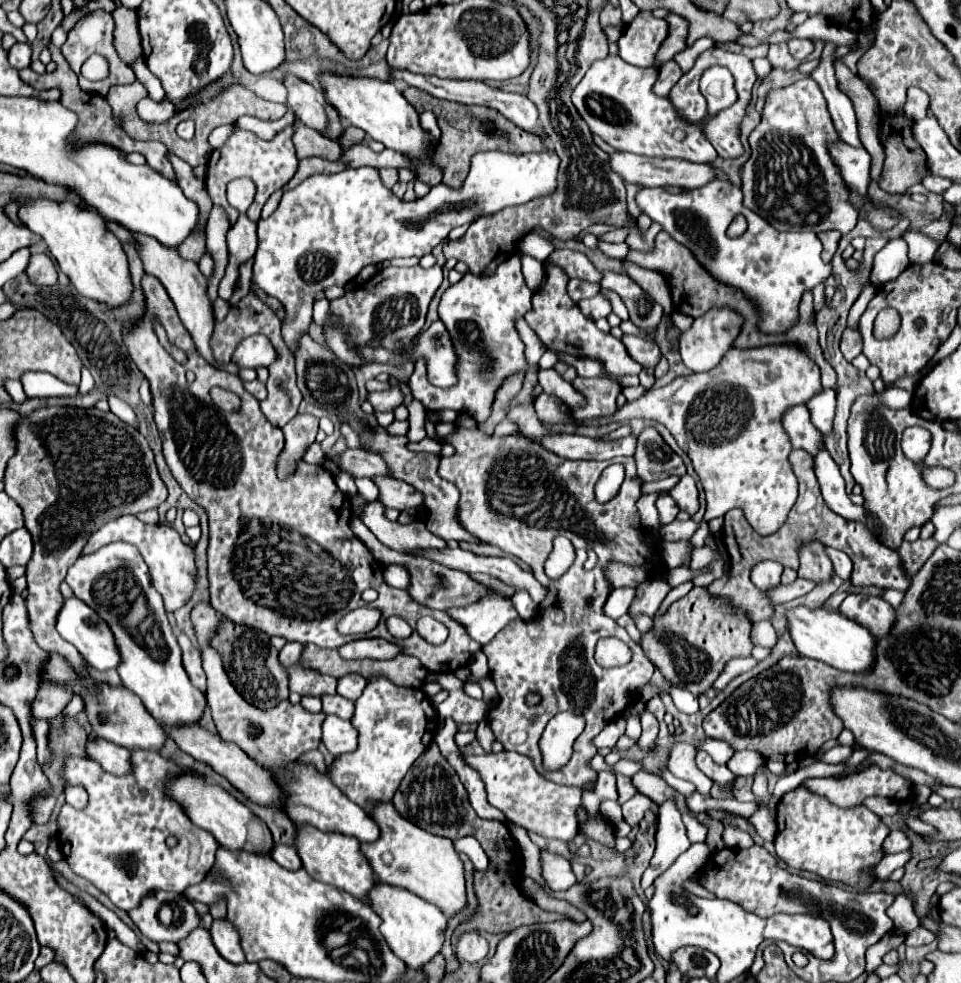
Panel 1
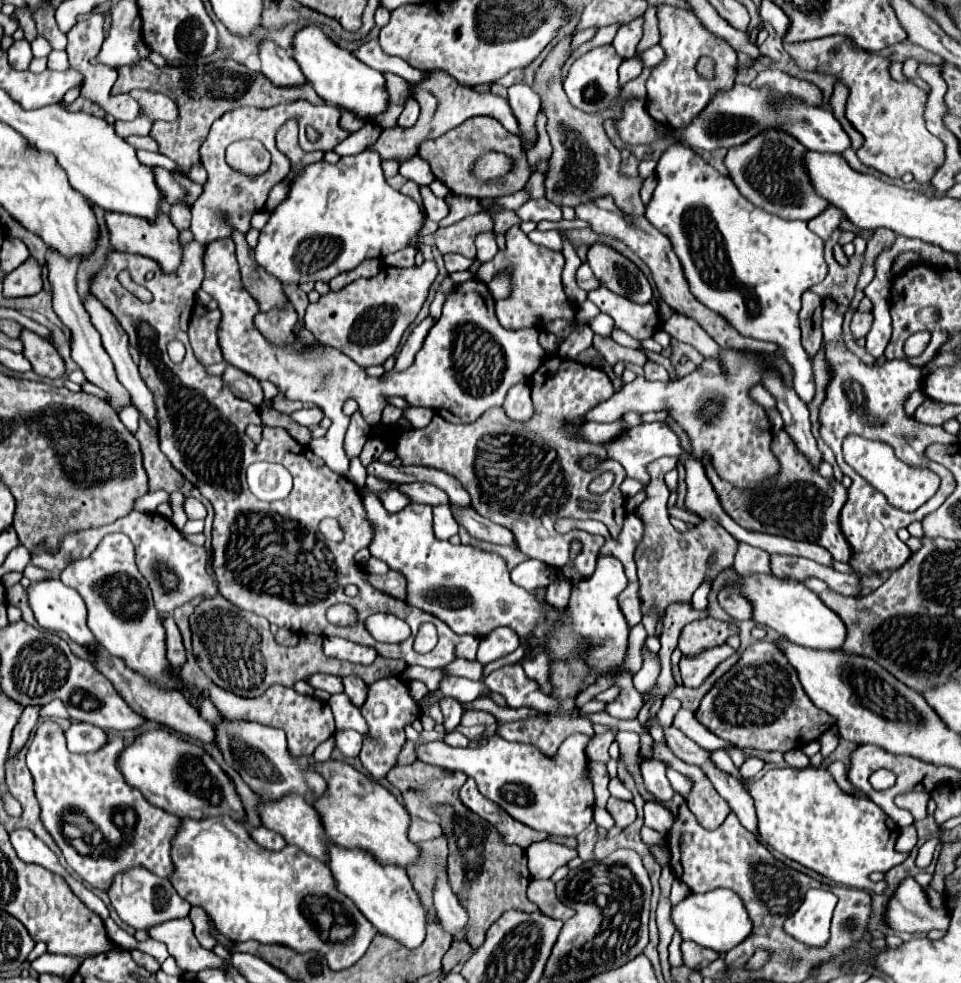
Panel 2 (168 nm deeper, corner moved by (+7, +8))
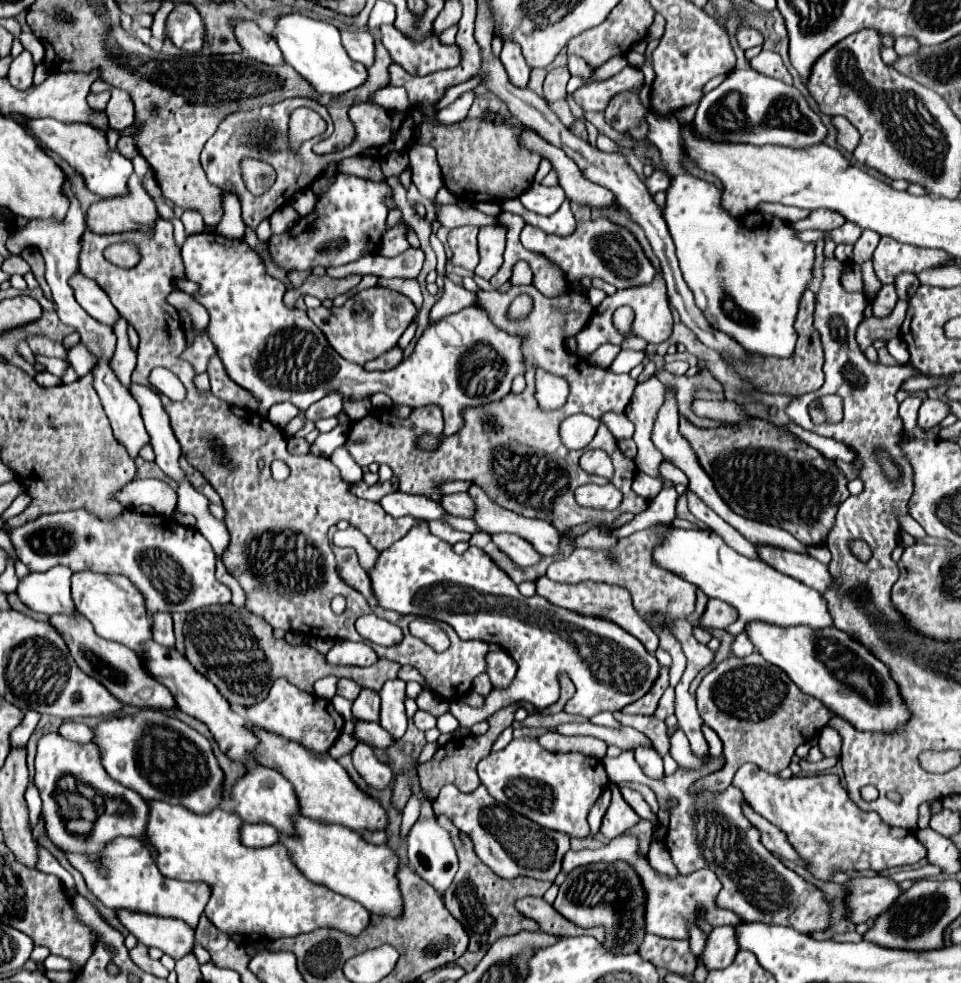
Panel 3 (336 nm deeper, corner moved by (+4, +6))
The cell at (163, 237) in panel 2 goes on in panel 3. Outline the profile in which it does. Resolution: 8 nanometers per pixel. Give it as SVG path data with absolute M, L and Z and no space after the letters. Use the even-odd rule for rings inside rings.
M132 175L128 179L128 197L100 199L88 207L86 229L110 235L122 231L148 231L158 219L158 211L150 195L144 191L140 177Z

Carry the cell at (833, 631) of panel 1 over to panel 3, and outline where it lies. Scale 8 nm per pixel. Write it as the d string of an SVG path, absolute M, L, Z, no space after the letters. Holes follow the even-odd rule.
M656 523L656 533L658 539L662 539L652 549L652 557L658 567L680 575L684 581L702 589L708 597L720 599L738 611L738 621L726 627L728 635L736 637L748 621L766 621L780 627L832 627L832 617L820 593L772 569L762 559L750 559L736 553L710 529L680 529L674 525Z

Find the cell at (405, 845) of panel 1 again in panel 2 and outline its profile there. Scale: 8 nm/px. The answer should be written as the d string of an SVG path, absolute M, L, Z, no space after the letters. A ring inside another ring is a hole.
M329 759L325 763L315 763L315 769L325 777L329 787L327 793L313 803L313 807L319 811L325 831L335 845L345 849L363 849L381 865L407 867L419 863L421 849L409 839L411 815L391 791L341 761Z

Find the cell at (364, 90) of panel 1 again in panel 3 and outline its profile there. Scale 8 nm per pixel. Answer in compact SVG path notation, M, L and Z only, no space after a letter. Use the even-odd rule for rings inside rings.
M300 13L282 15L276 19L274 39L282 51L284 61L294 67L296 73L300 73L300 77L304 77L318 93L342 95L366 81L366 67L346 55L340 43L340 31L332 23L318 21Z

